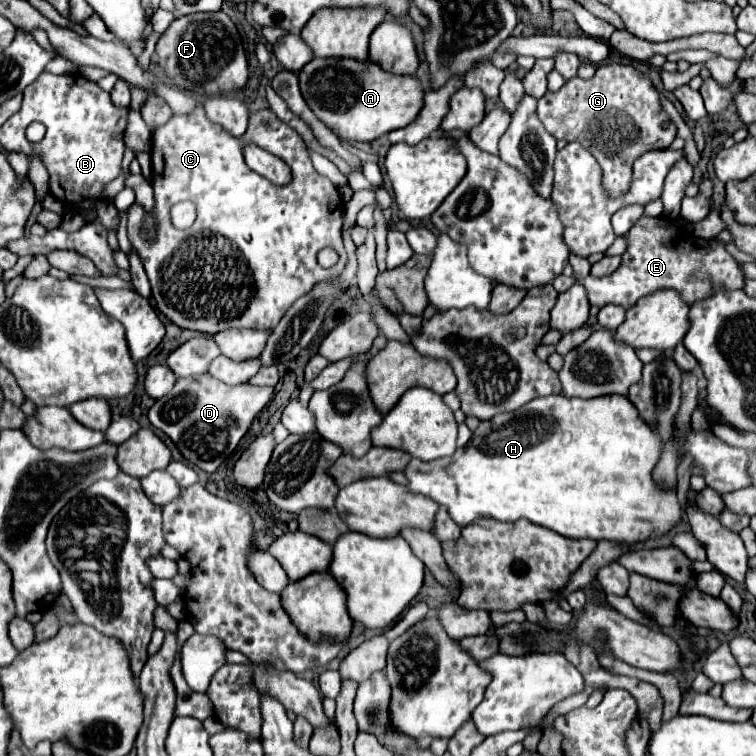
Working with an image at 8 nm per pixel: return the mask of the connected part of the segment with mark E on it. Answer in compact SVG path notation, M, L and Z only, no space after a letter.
M643 216L637 224L625 234L629 246L621 256L621 266L603 278L585 276L581 282L587 288L591 304L621 304L623 308L631 308L641 296L647 296L659 288L673 288L683 292L683 298L693 304L713 288L741 288L743 274L737 266L737 260L723 248L721 242L695 238L685 230L685 246L675 240L677 230L667 224L665 218L647 218Z

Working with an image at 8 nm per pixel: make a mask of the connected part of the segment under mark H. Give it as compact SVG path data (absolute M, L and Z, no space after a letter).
M557 394L531 400L521 410L505 412L501 418L483 420L469 444L459 448L451 458L433 462L411 458L403 472L409 492L423 494L439 506L445 506L461 528L477 518L495 518L499 522L517 522L525 518L567 538L637 544L669 532L681 518L675 492L657 492L657 488L653 488L651 470L659 456L661 440L645 428L645 422L637 416L637 408L633 408L625 396L565 400L565 396Z

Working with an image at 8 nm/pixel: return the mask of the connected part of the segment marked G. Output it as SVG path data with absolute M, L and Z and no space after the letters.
M601 64L591 80L571 78L557 92L537 100L537 116L557 140L579 142L589 148L603 170L603 186L611 196L621 196L631 184L631 164L649 150L669 148L677 138L677 126L661 104L653 80L631 64Z

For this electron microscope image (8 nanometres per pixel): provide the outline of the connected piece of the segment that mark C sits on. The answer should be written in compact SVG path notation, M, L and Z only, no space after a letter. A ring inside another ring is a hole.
M197 104L197 108L189 114L173 114L165 124L153 128L151 160L157 240L148 243L140 237L147 213L137 202L127 208L127 236L145 266L157 310L175 326L203 334L217 334L227 328L273 330L295 300L305 296L317 282L337 278L345 268L347 254L341 240L341 190L329 178L315 172L301 134L281 122L271 108L249 114L249 126L243 138L237 138L219 124L213 124L205 114L203 104ZM249 142L285 160L291 168L293 180L285 186L275 186L265 176L249 170L241 154L241 148ZM183 200L191 200L197 206L197 220L189 230L177 230L169 220L171 206ZM325 246L339 252L339 262L331 270L323 270L317 264L317 252Z

